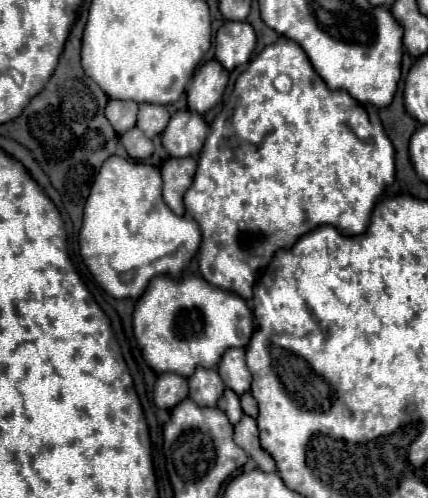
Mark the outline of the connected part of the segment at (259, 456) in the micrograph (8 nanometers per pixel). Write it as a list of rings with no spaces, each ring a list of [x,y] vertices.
[[[244,415],[240,419],[240,423],[234,427],[234,441],[258,463],[258,467],[262,471],[276,471],[276,461],[272,459],[272,455],[268,455],[260,447],[260,435],[258,435],[256,419]]]

